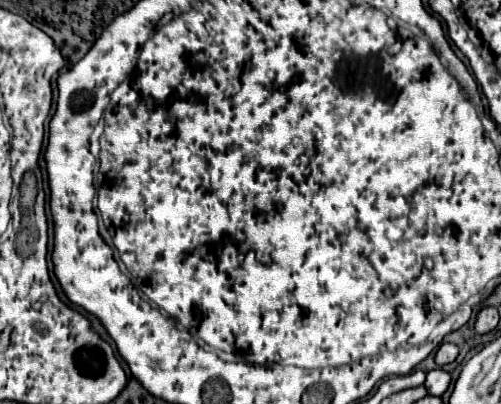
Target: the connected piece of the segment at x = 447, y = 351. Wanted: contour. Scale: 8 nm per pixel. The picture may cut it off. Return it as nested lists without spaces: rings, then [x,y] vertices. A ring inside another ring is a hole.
[[[442,343],[436,351],[436,363],[438,365],[452,363],[456,357],[458,357],[458,347],[454,343]]]

